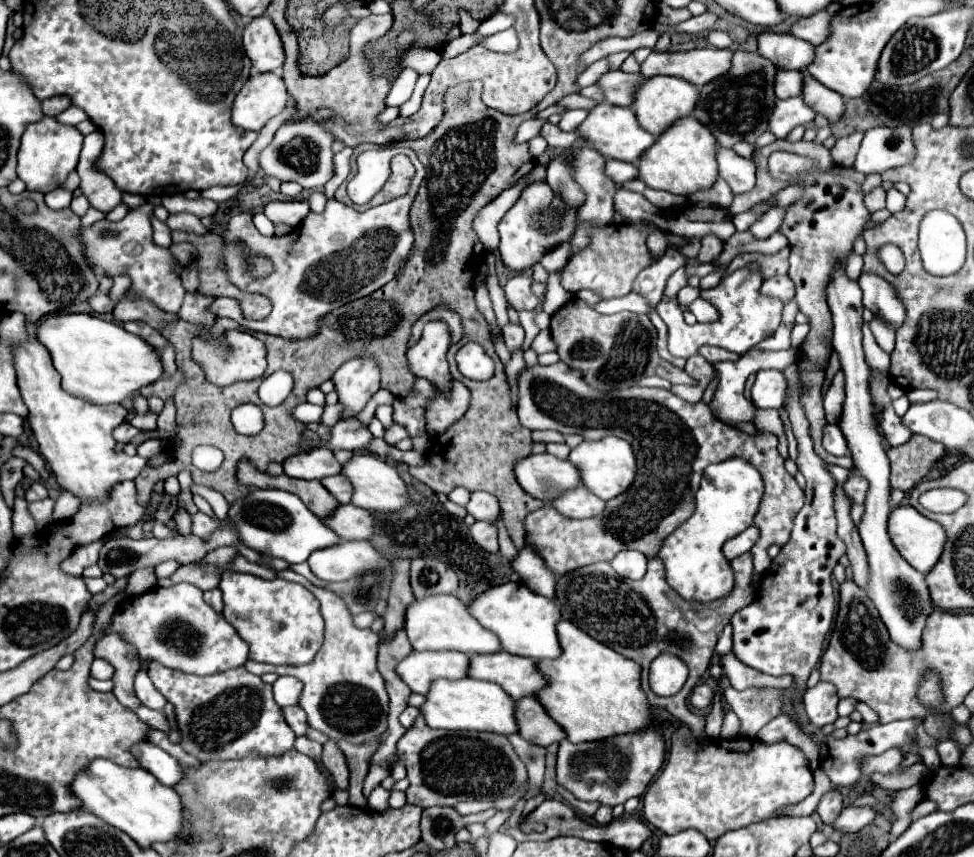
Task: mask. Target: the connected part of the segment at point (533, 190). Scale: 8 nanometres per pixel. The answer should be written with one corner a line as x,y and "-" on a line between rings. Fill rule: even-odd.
535,182
527,186
521,198
513,204
513,208
503,216
499,224
499,234
501,234
499,252
503,264
515,272
533,268
545,256
545,252
553,250
557,244
561,244
573,234
575,218
577,212
565,208
565,204
557,196
553,196
547,182

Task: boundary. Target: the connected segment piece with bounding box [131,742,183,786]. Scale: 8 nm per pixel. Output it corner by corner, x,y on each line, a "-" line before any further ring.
139,742
139,744
133,744
131,750
139,766
149,770
161,784
175,786
183,778
183,766
159,746
151,742

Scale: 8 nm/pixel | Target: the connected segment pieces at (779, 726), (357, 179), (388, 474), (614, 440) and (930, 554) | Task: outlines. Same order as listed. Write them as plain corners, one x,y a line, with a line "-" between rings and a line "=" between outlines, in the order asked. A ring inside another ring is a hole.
777,716
773,718
769,724
765,724
759,734
757,734
757,740
763,742
763,744
775,744
775,742
787,742
791,746
797,746
807,762
809,762
809,768
811,770
817,770
819,768
819,760
817,760
817,746
813,740
807,738
807,734
789,718
789,716
=
377,148
357,156
357,172
347,184
347,192
353,202
369,202
389,178
389,160
395,154
415,156
411,148
=
355,454
351,460
341,464
341,476
347,478
349,484
353,486
351,504
355,504
359,508
365,508
365,510
397,510
397,508
411,502
407,488
405,488
403,480
399,478
397,470
389,462
381,460
379,456
=
605,436
603,440
585,440
577,448
571,450
567,458
573,466
579,470
581,486
585,486
591,494
595,494
601,500
611,500
617,494
625,492
629,488
629,482
633,482
633,470
635,470
635,458
629,442
617,438
617,436
=
897,506
889,514
889,538
899,554
919,572
929,572
941,556
945,530
913,506

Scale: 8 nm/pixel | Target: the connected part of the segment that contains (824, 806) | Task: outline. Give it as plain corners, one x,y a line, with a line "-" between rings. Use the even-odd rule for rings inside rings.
837,790
827,792
817,806
817,814
821,816
823,824
827,824
827,826
833,826
837,814
841,814
841,810
843,810
843,796

